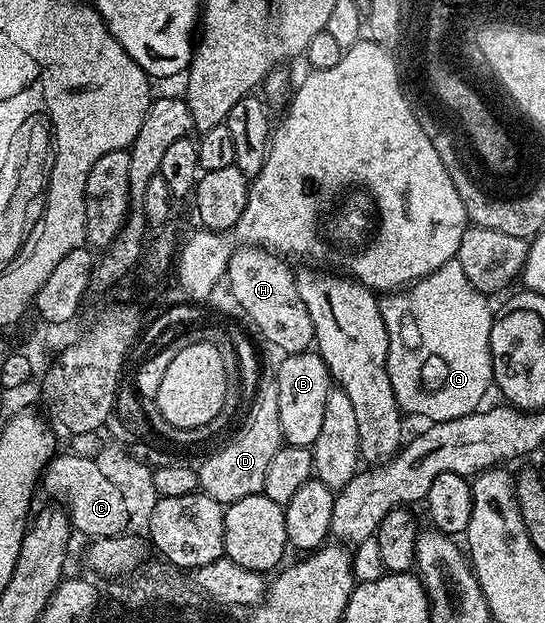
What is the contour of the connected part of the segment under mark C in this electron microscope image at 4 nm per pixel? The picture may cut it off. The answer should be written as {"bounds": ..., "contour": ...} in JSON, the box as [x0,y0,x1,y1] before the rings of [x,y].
{"bounds":[40,453,129,539],"contour":[[[77,453],[70,455],[55,454],[46,466],[40,480],[41,490],[51,495],[51,500],[58,501],[61,495],[70,498],[68,514],[73,528],[88,536],[88,539],[102,538],[123,534],[128,527],[129,515],[118,487],[109,478],[103,476],[90,458]]]}

